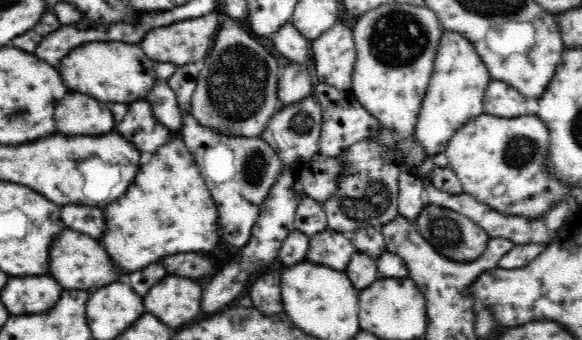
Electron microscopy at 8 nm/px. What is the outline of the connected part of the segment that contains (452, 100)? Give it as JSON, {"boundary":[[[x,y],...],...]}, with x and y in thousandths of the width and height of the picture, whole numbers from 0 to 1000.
{"boundary":[[[763,85],[749,165],[747,206],[735,241],[711,376],[711,409],[730,438],[734,465],[763,450],[778,388],[813,341],[830,335],[830,271],[844,241],[833,188],[823,176],[811,124],[796,100]]]}

